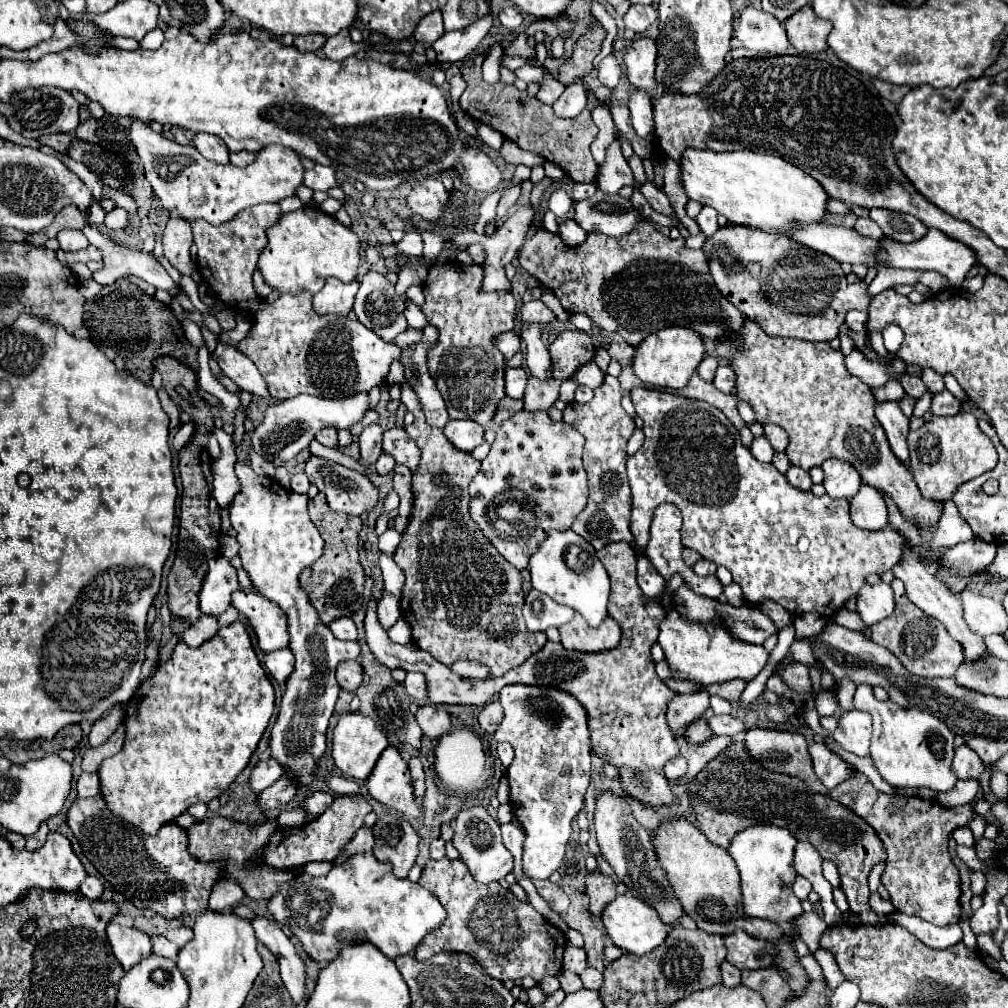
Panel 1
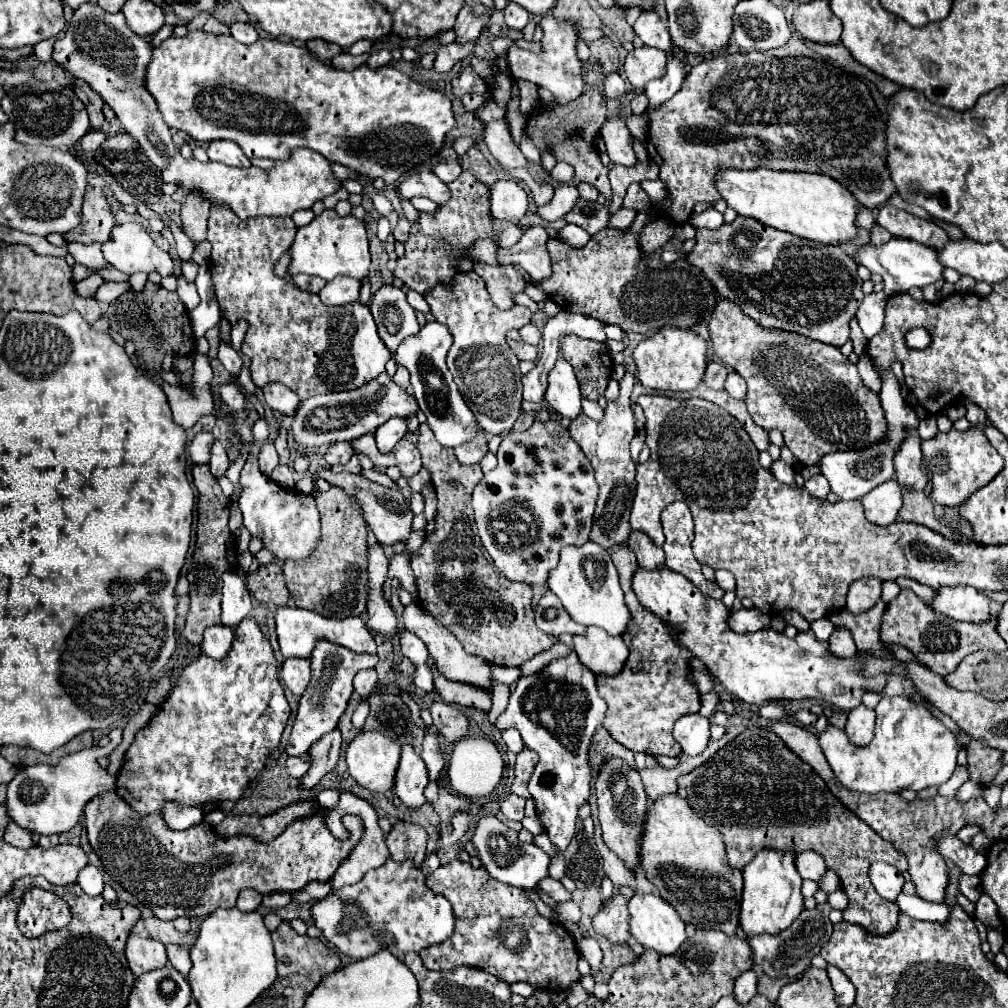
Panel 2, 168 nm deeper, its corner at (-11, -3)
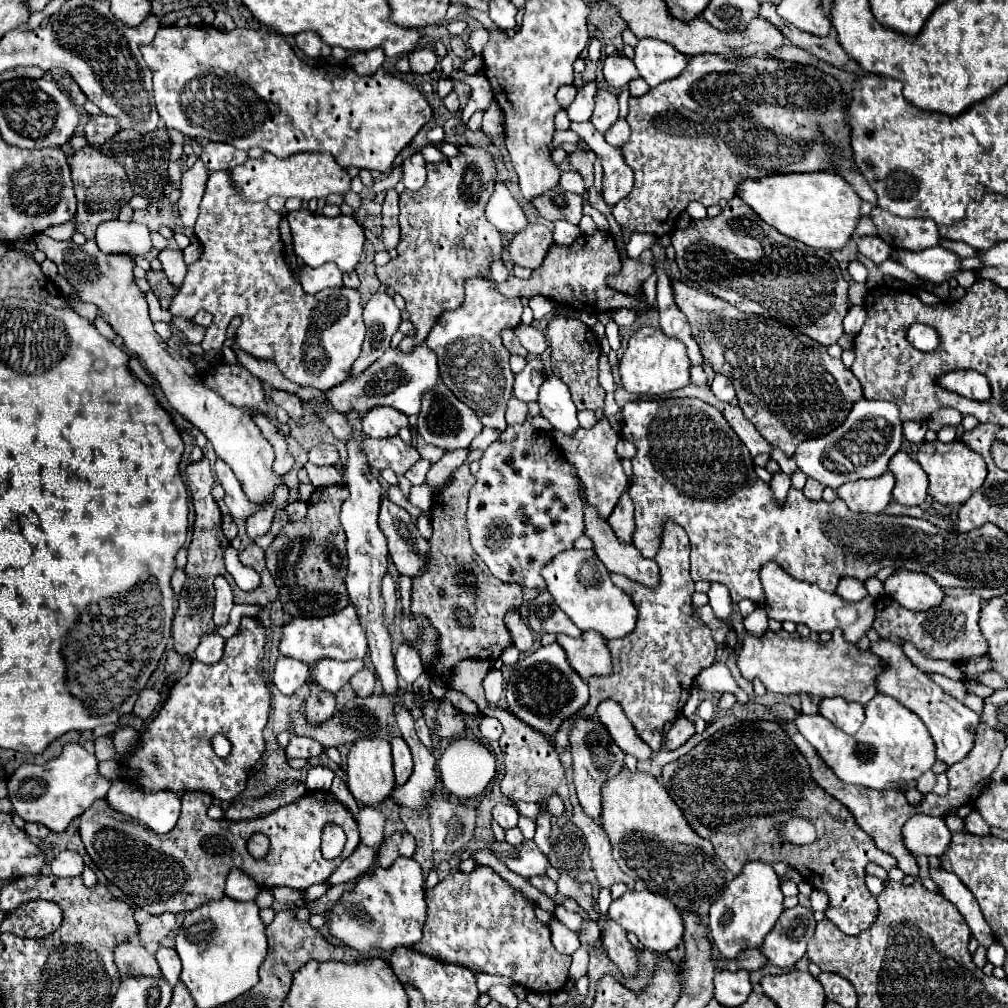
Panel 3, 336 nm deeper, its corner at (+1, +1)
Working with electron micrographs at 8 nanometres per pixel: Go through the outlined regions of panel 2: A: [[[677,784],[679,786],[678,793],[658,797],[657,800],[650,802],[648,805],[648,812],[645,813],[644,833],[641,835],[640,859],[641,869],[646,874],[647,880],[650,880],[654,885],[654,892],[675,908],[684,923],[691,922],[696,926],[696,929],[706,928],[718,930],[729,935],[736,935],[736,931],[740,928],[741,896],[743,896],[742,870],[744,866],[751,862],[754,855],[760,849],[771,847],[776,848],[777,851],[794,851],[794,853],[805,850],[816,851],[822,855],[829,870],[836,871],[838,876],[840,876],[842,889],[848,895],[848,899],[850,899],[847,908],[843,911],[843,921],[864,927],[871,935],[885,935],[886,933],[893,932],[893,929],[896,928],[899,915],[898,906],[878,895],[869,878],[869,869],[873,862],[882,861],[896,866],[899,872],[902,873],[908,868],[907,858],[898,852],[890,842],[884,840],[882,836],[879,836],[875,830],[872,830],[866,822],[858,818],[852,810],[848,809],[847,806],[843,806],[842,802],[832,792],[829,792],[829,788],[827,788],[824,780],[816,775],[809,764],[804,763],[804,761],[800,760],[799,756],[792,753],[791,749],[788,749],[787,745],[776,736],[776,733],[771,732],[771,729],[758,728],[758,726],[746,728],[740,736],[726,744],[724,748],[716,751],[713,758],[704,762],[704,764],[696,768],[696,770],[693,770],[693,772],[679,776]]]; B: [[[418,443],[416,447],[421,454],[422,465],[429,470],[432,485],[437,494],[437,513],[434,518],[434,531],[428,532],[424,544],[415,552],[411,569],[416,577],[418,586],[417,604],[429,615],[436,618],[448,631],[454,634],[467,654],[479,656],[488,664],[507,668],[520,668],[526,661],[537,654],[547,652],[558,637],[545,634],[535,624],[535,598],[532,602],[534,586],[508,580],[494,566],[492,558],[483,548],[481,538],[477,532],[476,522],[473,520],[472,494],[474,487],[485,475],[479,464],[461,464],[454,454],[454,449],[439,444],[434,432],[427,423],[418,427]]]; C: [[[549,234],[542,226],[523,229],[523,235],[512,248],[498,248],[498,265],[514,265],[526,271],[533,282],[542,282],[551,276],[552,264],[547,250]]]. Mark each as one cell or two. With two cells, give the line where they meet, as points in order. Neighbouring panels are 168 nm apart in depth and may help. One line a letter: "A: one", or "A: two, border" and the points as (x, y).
A: two, border (679, 791), (687, 803), (720, 833), (725, 845), (727, 861), (741, 871)
B: one
C: one

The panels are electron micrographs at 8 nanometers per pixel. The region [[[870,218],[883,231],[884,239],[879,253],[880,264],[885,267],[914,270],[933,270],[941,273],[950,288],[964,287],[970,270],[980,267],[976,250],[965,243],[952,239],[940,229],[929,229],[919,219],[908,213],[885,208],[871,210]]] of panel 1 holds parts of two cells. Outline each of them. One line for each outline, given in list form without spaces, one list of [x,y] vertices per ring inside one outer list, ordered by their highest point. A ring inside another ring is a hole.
[[[885,208],[871,210],[870,218],[883,231],[884,239],[899,241],[899,243],[914,243],[919,241],[929,231],[919,219],[908,213],[890,211]]]
[[[929,229],[925,237],[919,241],[914,241],[914,243],[906,244],[888,239],[883,240],[879,260],[880,264],[887,268],[938,271],[948,280],[950,288],[964,287],[970,270],[974,267],[980,267],[976,250],[971,249],[961,241],[957,241],[957,239],[952,239],[940,229]]]

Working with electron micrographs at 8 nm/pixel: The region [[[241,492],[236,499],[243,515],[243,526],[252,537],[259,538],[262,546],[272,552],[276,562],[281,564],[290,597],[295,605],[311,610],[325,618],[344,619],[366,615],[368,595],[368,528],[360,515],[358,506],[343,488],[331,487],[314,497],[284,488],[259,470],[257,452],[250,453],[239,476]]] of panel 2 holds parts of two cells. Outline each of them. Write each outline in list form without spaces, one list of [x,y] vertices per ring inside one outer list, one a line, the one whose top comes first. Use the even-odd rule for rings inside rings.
[[[257,452],[250,453],[239,476],[241,492],[236,499],[243,515],[243,526],[252,537],[259,538],[262,546],[272,552],[276,562],[308,560],[321,542],[320,513],[312,494],[302,494],[284,488],[259,470]]]
[[[331,487],[315,499],[320,513],[321,542],[308,560],[281,565],[290,597],[297,607],[317,612],[325,618],[363,617],[368,603],[367,522],[343,488]]]

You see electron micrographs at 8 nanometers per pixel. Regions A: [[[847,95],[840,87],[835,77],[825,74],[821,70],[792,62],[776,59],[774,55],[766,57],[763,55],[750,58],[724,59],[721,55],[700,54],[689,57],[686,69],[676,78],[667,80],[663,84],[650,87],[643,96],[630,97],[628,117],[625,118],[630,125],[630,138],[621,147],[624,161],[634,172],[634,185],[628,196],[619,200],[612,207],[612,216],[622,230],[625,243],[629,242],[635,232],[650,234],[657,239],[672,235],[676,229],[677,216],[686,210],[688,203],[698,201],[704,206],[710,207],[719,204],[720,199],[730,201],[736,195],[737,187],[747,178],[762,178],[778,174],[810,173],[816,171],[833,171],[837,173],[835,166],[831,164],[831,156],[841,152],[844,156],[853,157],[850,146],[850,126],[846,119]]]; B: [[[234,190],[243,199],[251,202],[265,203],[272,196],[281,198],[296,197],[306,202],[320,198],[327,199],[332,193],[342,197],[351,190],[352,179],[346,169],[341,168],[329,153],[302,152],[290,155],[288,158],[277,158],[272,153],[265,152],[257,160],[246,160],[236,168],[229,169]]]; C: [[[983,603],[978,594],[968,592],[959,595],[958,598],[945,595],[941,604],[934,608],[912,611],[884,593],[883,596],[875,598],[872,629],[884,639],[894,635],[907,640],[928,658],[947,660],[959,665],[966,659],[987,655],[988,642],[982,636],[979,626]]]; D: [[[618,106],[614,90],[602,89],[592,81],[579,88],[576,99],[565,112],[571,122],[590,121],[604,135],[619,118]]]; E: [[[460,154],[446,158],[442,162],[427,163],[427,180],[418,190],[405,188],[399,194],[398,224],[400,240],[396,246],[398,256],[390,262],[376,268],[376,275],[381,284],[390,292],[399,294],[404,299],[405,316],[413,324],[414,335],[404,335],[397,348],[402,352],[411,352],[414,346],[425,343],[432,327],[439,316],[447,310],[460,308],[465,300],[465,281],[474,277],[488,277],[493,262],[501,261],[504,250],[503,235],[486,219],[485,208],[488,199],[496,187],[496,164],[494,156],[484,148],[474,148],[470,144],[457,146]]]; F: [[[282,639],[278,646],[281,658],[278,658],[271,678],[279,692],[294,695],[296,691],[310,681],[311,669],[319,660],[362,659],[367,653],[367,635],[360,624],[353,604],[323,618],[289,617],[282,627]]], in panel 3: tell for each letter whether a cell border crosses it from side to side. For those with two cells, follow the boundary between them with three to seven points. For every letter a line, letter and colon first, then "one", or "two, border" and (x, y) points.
A: one
B: one
C: one
D: two, border (599, 87), (593, 95), (594, 107), (589, 120)
E: one
F: two, border (281, 656), (303, 661), (311, 668)

